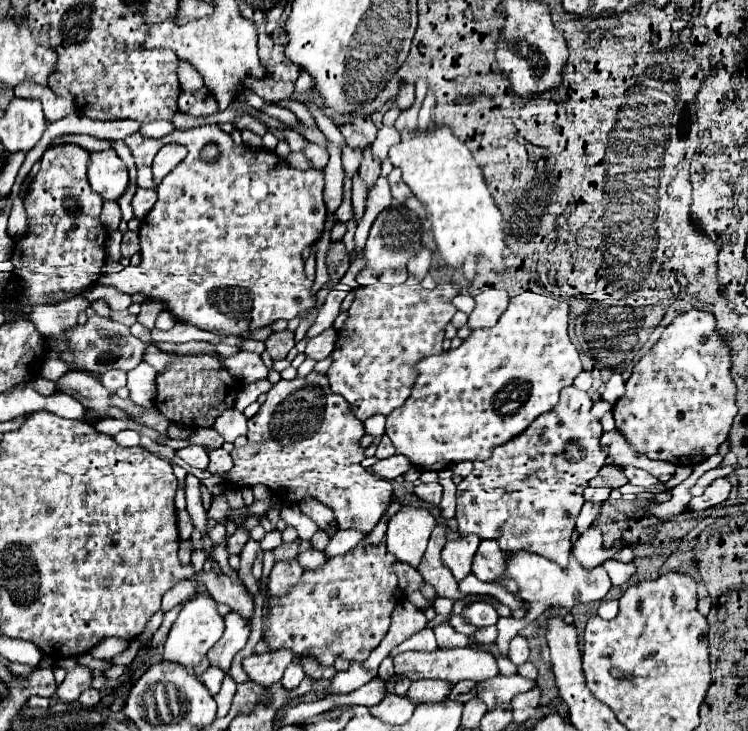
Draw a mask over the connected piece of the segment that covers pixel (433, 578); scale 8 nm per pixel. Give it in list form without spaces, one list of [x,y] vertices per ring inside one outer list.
[[[437,524],[417,570],[423,576],[423,580],[437,590],[437,596],[459,600],[459,598],[463,598],[463,594],[459,594],[459,590],[457,590],[457,580],[441,564],[441,558],[439,558],[439,552],[445,546],[445,542],[447,542],[445,540],[445,524]]]

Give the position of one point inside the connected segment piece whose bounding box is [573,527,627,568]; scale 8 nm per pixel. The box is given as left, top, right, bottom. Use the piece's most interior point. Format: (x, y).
(589, 550)

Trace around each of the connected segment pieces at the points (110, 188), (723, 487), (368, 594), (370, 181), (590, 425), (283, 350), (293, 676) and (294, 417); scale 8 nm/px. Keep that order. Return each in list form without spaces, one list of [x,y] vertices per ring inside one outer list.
[[[115,150],[93,152],[89,162],[89,184],[103,200],[119,200],[129,188],[127,168]]]
[[[719,478],[719,480],[715,480],[715,482],[705,490],[703,496],[693,498],[687,508],[693,510],[693,512],[701,512],[701,510],[705,510],[705,508],[717,506],[717,504],[721,504],[721,502],[727,500],[729,490],[731,490],[731,484],[729,484],[725,478]]]
[[[385,542],[381,544],[357,544],[347,554],[335,556],[327,560],[319,570],[303,572],[301,580],[277,600],[277,612],[269,612],[265,620],[265,640],[271,650],[289,648],[297,658],[313,656],[321,664],[331,666],[337,656],[353,662],[361,662],[369,656],[369,652],[383,640],[391,624],[391,612],[397,602],[403,600],[403,594],[397,586],[397,578],[393,574],[395,558],[385,550]]]
[[[367,148],[367,150],[363,152],[363,162],[361,162],[361,168],[359,168],[359,178],[365,182],[367,190],[373,188],[373,184],[375,184],[377,178],[379,178],[379,174],[381,174],[381,162],[375,160],[375,158],[371,156],[371,150]]]
[[[569,386],[561,390],[561,400],[551,412],[541,414],[517,438],[495,448],[489,460],[475,462],[473,472],[457,486],[459,534],[495,538],[503,552],[539,552],[565,568],[583,490],[607,458],[607,450],[599,444],[603,430],[589,414],[591,406],[587,392]]]
[[[283,330],[283,332],[273,332],[267,340],[265,340],[267,352],[271,354],[273,360],[281,360],[287,356],[287,352],[295,346],[295,336],[291,330]]]
[[[291,662],[291,664],[287,666],[287,670],[285,670],[285,674],[283,674],[281,684],[283,684],[285,688],[297,688],[303,678],[305,678],[303,668],[301,668],[297,662]]]
[[[311,372],[293,380],[279,380],[267,392],[267,400],[261,404],[259,412],[249,418],[247,434],[239,436],[233,442],[235,450],[231,452],[231,458],[235,466],[229,472],[229,484],[233,488],[251,488],[255,484],[263,484],[283,502],[301,502],[301,498],[315,498],[335,512],[339,530],[353,528],[367,534],[385,514],[391,502],[393,484],[381,480],[371,470],[365,470],[361,466],[363,448],[359,446],[359,438],[363,434],[363,422],[353,416],[351,406],[349,402],[345,402],[345,398],[329,390],[329,380],[325,378],[325,374]]]

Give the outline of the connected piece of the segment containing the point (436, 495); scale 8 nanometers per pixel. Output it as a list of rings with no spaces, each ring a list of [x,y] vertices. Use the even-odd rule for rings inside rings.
[[[433,482],[433,484],[417,484],[415,486],[415,494],[425,500],[425,502],[431,502],[431,504],[439,504],[441,500],[441,494],[443,494],[443,488],[441,484]]]

